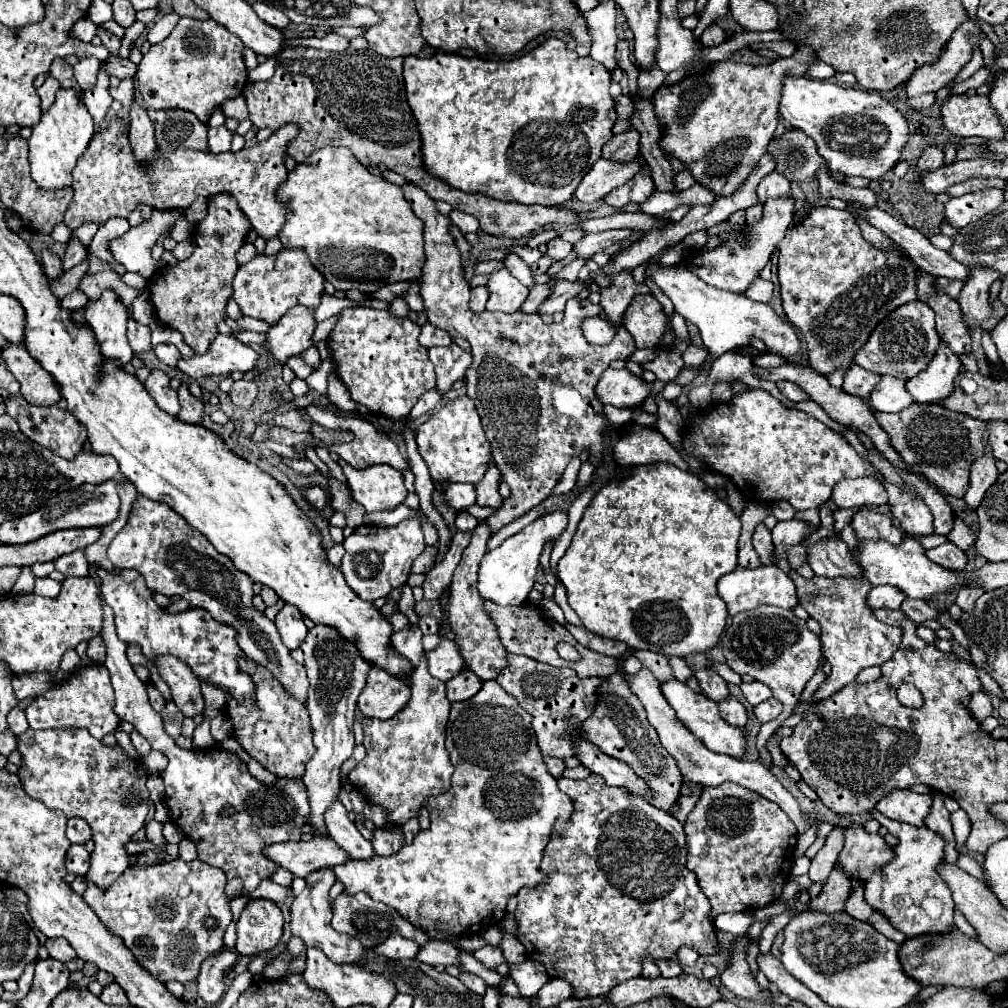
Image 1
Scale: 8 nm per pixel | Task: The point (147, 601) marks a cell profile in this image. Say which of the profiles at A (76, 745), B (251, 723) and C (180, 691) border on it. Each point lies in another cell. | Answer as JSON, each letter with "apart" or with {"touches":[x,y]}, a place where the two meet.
{"A":"apart","B":{"touches":[251,680]},"C":{"touches":[179,660]}}

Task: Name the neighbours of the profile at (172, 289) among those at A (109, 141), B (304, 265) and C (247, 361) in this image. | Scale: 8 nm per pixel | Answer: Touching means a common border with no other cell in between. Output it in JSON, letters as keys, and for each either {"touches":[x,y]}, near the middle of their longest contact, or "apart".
{"A":{"touches":[238,205]},"B":{"touches":[232,281]},"C":{"touches":[208,346]}}

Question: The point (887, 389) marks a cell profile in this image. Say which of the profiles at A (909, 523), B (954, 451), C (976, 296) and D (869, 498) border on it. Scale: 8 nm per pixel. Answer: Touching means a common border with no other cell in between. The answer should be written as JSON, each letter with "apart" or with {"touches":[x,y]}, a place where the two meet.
{"A":"apart","B":{"touches":[894,412]},"C":"apart","D":"apart"}

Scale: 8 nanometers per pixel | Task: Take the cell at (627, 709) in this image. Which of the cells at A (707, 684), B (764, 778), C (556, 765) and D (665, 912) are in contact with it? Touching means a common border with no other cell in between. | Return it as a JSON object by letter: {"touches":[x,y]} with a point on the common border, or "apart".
{"A":"apart","B":{"touches":[655,728]},"C":"apart","D":{"touches":[655,806]}}

